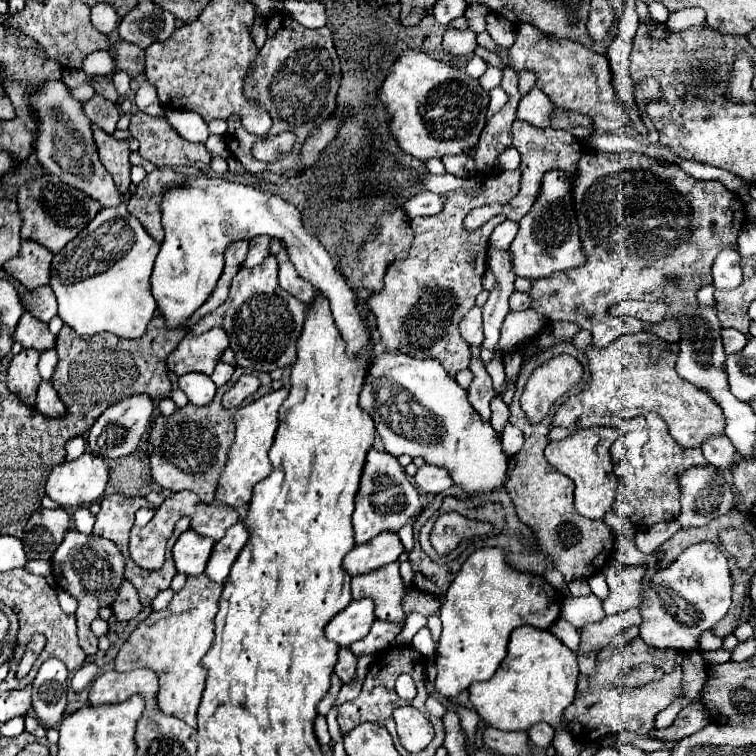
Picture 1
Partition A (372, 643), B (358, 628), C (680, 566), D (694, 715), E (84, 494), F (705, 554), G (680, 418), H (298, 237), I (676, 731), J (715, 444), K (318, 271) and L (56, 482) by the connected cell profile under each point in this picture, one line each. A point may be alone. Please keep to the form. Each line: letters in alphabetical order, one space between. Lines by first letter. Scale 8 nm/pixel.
A
B
C F
D I
E L
G
H K
J

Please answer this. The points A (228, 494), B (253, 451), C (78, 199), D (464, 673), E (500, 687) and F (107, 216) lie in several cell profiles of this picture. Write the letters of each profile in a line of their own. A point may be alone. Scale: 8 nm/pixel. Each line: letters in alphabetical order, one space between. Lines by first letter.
A B
C
D
E
F

